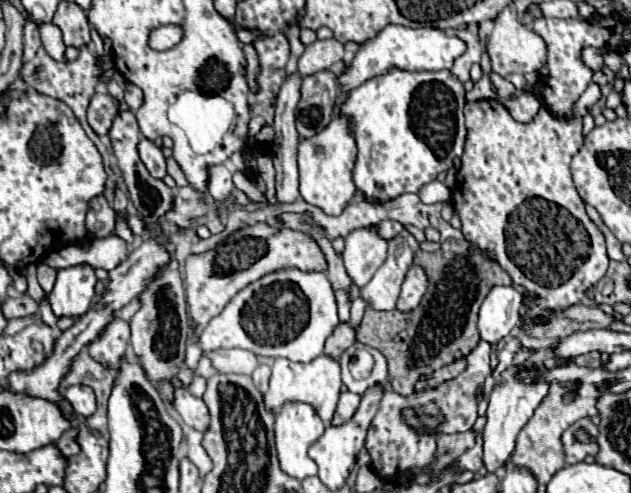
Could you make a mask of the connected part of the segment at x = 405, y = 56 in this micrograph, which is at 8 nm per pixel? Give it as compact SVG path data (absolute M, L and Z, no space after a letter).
M390 24L384 30L380 30L380 34L376 34L376 38L372 38L360 46L360 50L356 52L352 62L348 62L346 68L336 76L336 82L338 82L340 92L348 94L356 86L364 84L368 78L386 74L390 68L412 70L412 72L444 70L444 68L450 70L452 62L460 54L464 54L464 50L466 50L466 44L460 38L446 36L446 32L442 32L442 30L436 30L436 28L416 28L414 30L414 28Z

